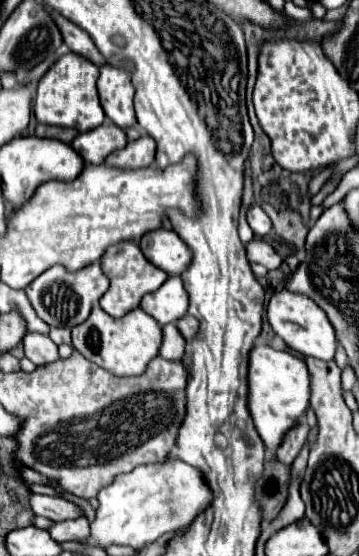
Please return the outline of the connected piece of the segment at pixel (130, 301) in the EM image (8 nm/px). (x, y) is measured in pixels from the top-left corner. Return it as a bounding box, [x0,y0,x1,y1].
[101,241,167,317]

